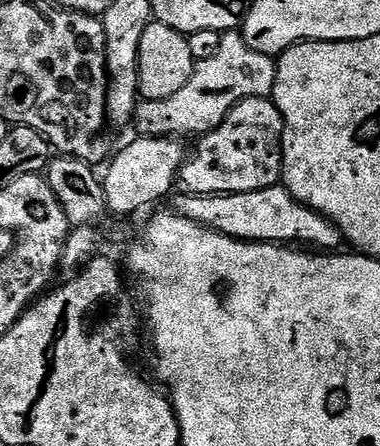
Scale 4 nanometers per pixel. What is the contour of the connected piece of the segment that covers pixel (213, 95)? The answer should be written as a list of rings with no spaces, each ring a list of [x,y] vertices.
[[[241,31],[223,32],[216,54],[212,54],[212,58],[197,61],[192,78],[188,78],[188,82],[184,82],[184,87],[176,90],[172,98],[142,100],[139,103],[136,113],[137,135],[201,138],[220,126],[220,122],[224,122],[226,115],[241,100],[273,97],[277,69],[275,57],[252,50]]]

